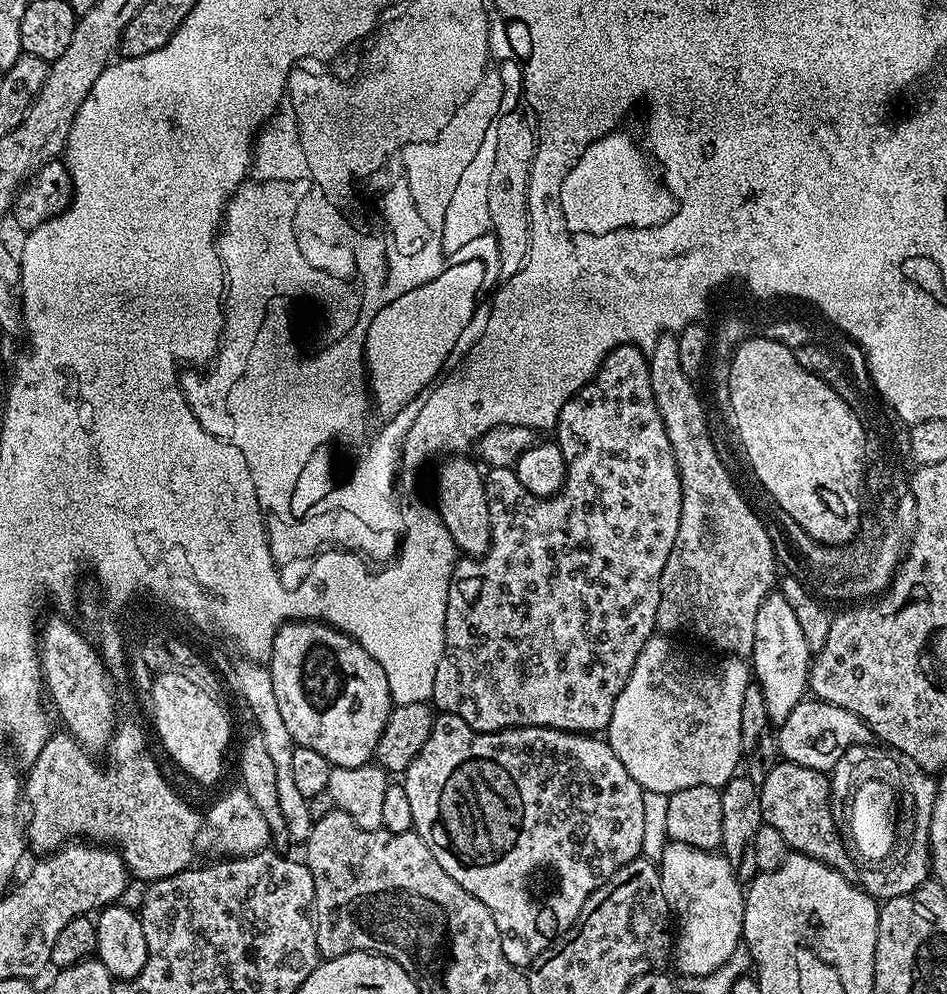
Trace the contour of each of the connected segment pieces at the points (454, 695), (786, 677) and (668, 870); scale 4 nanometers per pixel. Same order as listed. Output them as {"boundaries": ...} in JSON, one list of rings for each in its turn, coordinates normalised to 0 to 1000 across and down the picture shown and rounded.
{"boundaries":[[[[658,346],[644,352],[621,386],[603,398],[598,408],[593,408],[591,422],[585,432],[585,443],[591,448],[593,461],[598,461],[600,482],[587,498],[560,497],[560,493],[547,485],[544,474],[540,471],[521,471],[511,475],[520,544],[514,557],[483,562],[478,570],[469,619],[469,653],[463,662],[463,674],[458,674],[455,702],[455,707],[466,717],[488,722],[488,726],[492,726],[502,736],[528,736],[532,732],[591,732],[595,736],[637,737],[648,718],[648,706],[653,706],[653,698],[657,698],[669,674],[669,666],[674,666],[674,658],[678,658],[682,646],[694,635],[693,619],[699,573],[703,573],[703,561],[707,561],[707,553],[712,553],[712,541],[716,541],[720,519],[720,489],[716,465],[712,461],[699,416],[686,388],[684,363],[681,351],[672,350],[668,346]]],[[[816,594],[800,614],[800,622],[796,626],[796,650],[792,657],[792,672],[797,687],[803,689],[805,702],[809,702],[809,718],[816,729],[830,726],[830,722],[834,722],[834,714],[850,703],[854,695],[854,671],[855,653],[843,621],[828,599]]],[[[705,847],[702,857],[695,866],[699,899],[703,899],[706,910],[716,927],[716,941],[712,946],[712,970],[719,974],[723,983],[743,982],[756,973],[762,973],[775,959],[775,954],[784,948],[786,941],[787,894],[778,885],[771,867],[759,856],[734,853],[723,849]]]]}

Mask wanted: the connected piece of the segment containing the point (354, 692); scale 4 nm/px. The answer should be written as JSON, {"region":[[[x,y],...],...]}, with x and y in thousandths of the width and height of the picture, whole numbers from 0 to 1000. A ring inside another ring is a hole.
{"region":[[[340,626],[336,632],[313,632],[313,636],[304,636],[304,644],[300,644],[296,656],[304,656],[304,660],[313,660],[313,664],[291,664],[289,702],[294,702],[294,714],[302,725],[302,734],[306,734],[309,749],[336,755],[340,763],[356,773],[382,771],[396,762],[399,742],[403,742],[403,734],[415,714],[412,690],[403,670],[382,654],[379,646],[356,632],[342,636],[344,631]],[[325,652],[338,652],[338,656],[346,652],[346,656],[355,656],[359,668],[363,668],[363,688],[346,684],[346,692],[351,692],[351,696],[342,700],[346,708],[338,708],[338,696],[329,696],[329,700],[334,700],[334,712],[329,712],[329,700],[317,696],[317,692],[321,692],[321,680],[313,680],[313,676],[321,672],[321,656],[325,656]],[[304,672],[313,672],[313,676],[304,676]]]}

